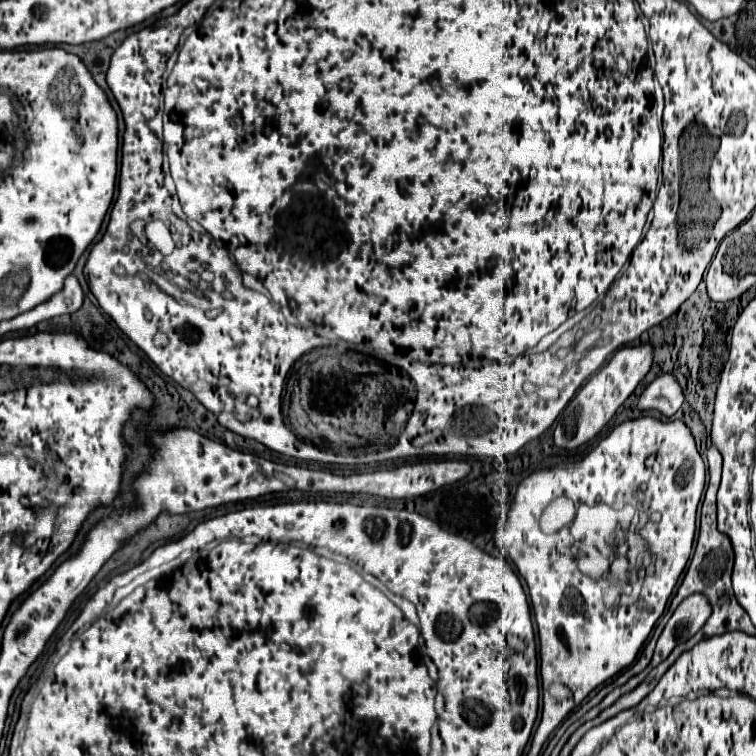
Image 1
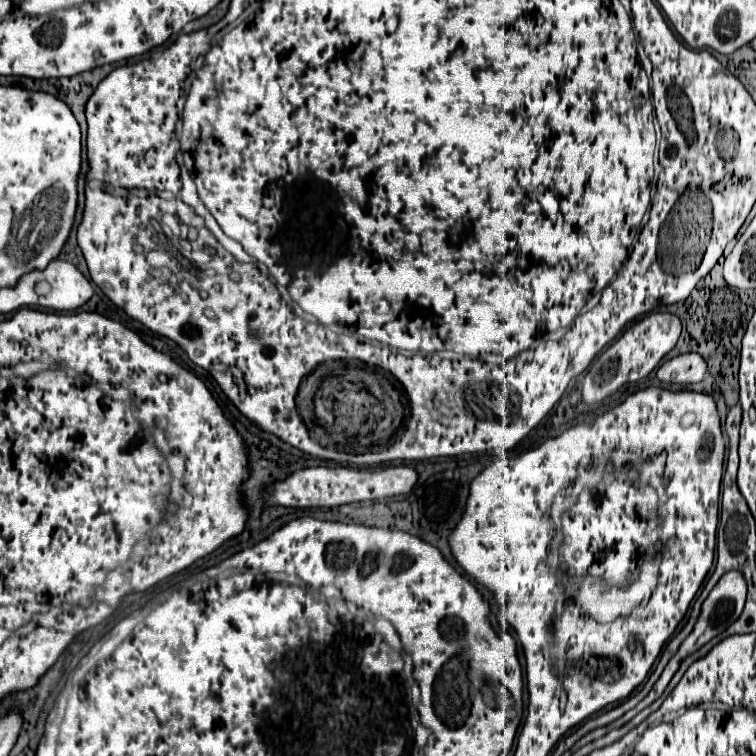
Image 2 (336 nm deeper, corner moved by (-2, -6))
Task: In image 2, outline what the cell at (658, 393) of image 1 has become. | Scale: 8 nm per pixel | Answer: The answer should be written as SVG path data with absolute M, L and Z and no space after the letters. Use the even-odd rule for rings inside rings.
M684 353L674 359L668 359L656 373L662 383L678 383L692 385L704 379L708 373L708 365L700 353Z

